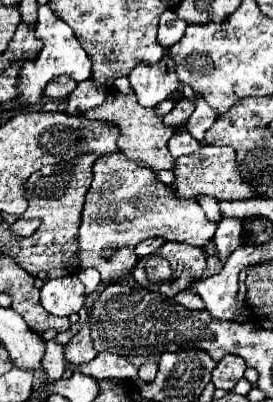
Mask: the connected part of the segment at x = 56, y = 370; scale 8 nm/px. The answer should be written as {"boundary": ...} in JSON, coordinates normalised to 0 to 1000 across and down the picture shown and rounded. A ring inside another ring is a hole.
{"boundary":[[[183,846],[168,851],[168,881],[161,881],[161,896],[154,896],[154,910],[168,915],[176,925],[176,940],[220,940],[227,925],[234,925],[234,910],[242,910],[242,896],[234,896],[234,856],[212,856],[205,846]]]}

